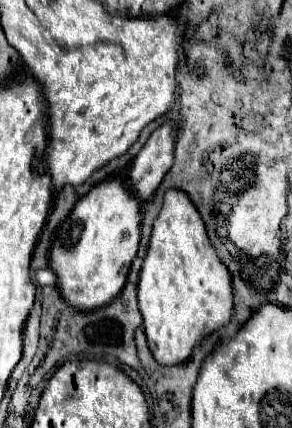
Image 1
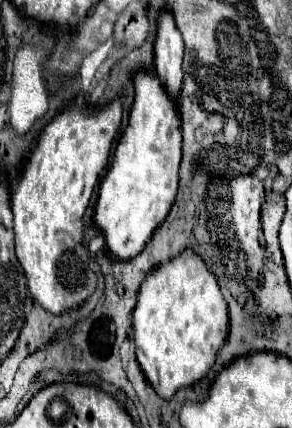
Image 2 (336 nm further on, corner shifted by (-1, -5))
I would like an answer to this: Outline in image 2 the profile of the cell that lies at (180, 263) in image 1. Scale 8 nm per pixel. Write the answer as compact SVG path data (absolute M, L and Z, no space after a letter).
M192 250L158 266L144 280L134 308L136 358L156 394L170 400L180 388L200 382L212 368L228 334L228 306L204 260Z

